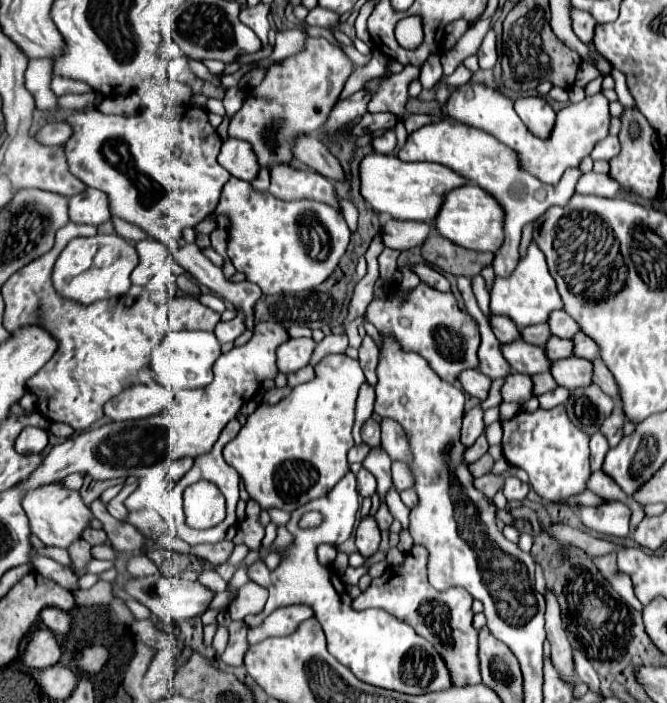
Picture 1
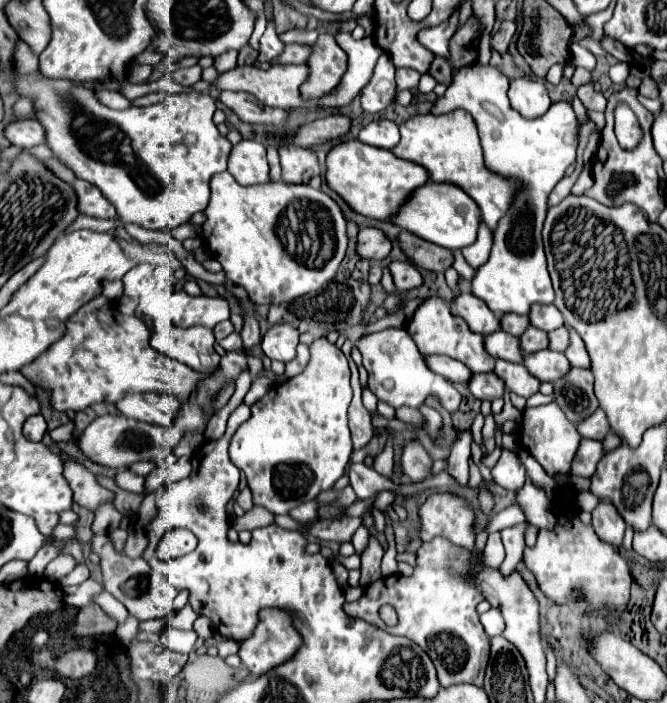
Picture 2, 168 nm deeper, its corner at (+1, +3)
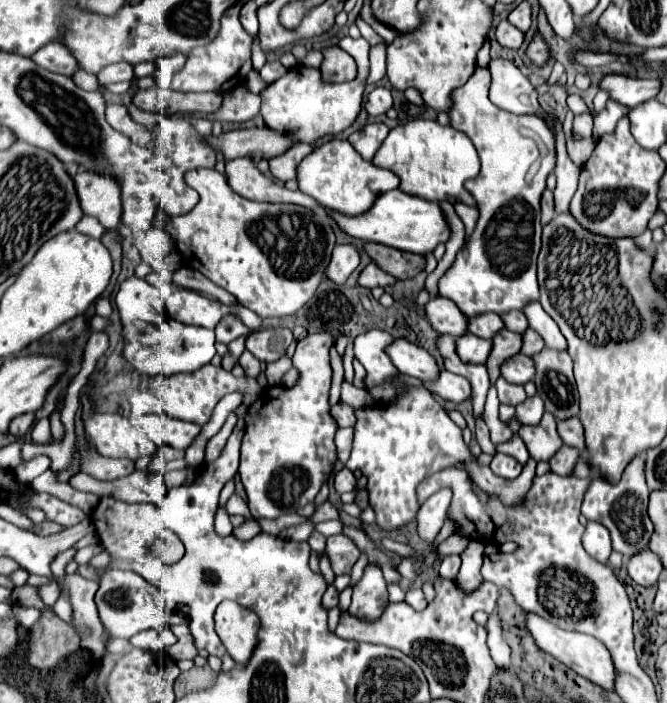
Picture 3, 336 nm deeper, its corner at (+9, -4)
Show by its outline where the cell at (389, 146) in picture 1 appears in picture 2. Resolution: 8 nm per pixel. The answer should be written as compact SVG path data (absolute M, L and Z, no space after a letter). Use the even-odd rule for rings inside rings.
M379 120L379 122L371 122L367 124L361 132L359 132L359 140L369 144L369 146L377 146L377 148L385 148L391 150L397 146L399 142L399 128L395 122L391 120Z

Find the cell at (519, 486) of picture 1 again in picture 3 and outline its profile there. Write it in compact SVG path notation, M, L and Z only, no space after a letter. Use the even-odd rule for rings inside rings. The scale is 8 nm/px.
M497 453L497 455L493 457L493 461L491 461L491 469L493 469L493 473L497 473L499 477L515 479L515 477L521 473L523 465L517 463L517 459L513 459L513 457L509 457L509 455Z

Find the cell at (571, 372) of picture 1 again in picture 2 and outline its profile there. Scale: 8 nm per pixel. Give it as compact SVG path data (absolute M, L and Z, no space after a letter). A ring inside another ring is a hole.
M553 350L529 354L525 356L523 364L541 382L557 382L561 376L565 376L565 372L569 372L569 360L565 360L565 354Z

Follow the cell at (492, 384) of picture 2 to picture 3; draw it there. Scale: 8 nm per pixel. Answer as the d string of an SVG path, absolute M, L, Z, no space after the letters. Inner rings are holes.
M439 371L437 379L429 381L429 383L423 383L431 393L439 395L441 399L447 399L447 401L453 401L453 403L461 403L465 399L471 397L471 385L465 377L459 377L455 373L449 373L449 371Z

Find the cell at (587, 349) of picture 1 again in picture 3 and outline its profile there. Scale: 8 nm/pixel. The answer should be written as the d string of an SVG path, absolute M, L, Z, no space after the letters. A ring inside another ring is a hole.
M527 329L525 333L523 333L523 345L521 345L521 353L525 353L525 355L535 355L535 353L539 353L541 349L545 347L545 343L543 343L543 339L533 331L533 329Z

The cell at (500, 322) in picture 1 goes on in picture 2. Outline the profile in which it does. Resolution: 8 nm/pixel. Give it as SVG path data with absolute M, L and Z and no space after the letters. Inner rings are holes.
M461 292L461 296L451 302L451 308L453 314L461 316L469 324L469 328L473 328L473 332L487 336L501 328L501 320L493 312L489 312L489 308L481 300L477 300L477 296L469 292Z

